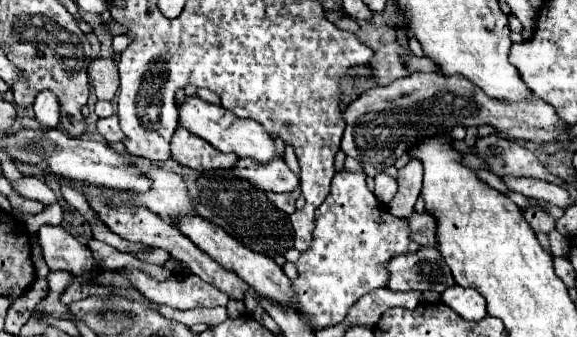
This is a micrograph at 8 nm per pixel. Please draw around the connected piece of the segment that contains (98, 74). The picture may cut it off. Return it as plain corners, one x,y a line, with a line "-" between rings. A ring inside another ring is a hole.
95,28
95,34
101,42
101,54
99,58
91,60
87,68
89,84
95,90
95,96
99,100
113,100
117,90
119,90
119,68
117,68
117,58
113,56
111,48
111,36
105,34
101,28

